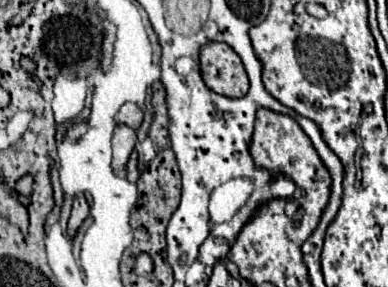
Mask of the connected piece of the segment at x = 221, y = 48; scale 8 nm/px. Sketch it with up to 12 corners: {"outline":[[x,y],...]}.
{"outline":[[226,43],[200,49],[208,89],[242,97],[248,79],[240,57]]}

